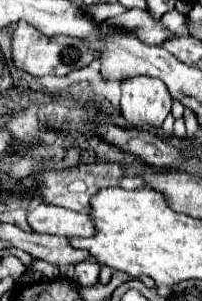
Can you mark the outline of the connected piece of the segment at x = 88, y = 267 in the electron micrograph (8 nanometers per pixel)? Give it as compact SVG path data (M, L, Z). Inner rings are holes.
M84 261L76 265L76 273L74 273L74 281L80 285L94 285L98 281L98 273L100 267L94 261Z

